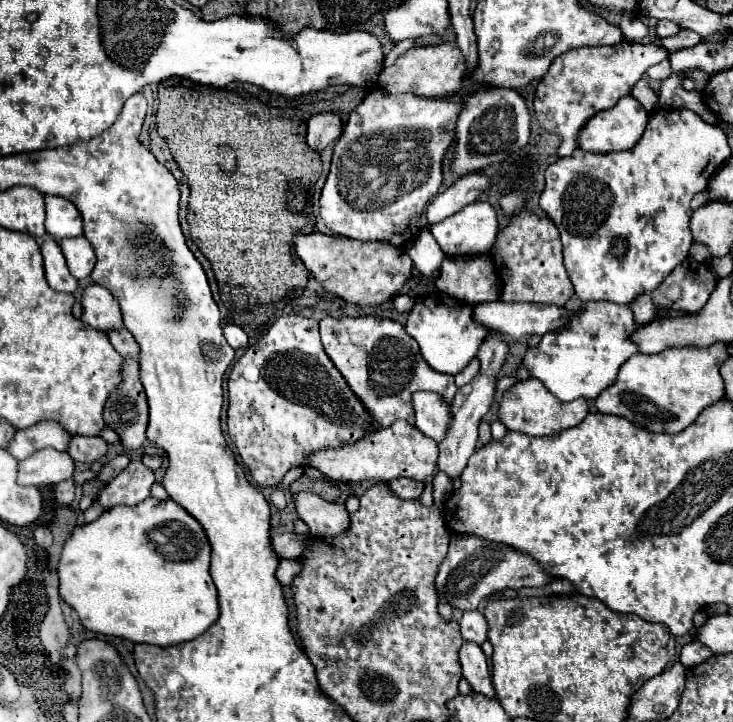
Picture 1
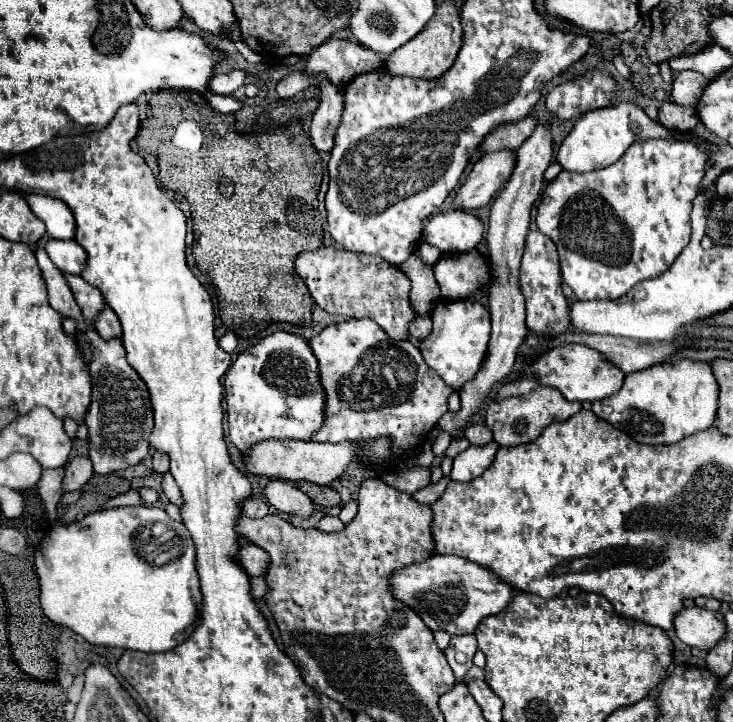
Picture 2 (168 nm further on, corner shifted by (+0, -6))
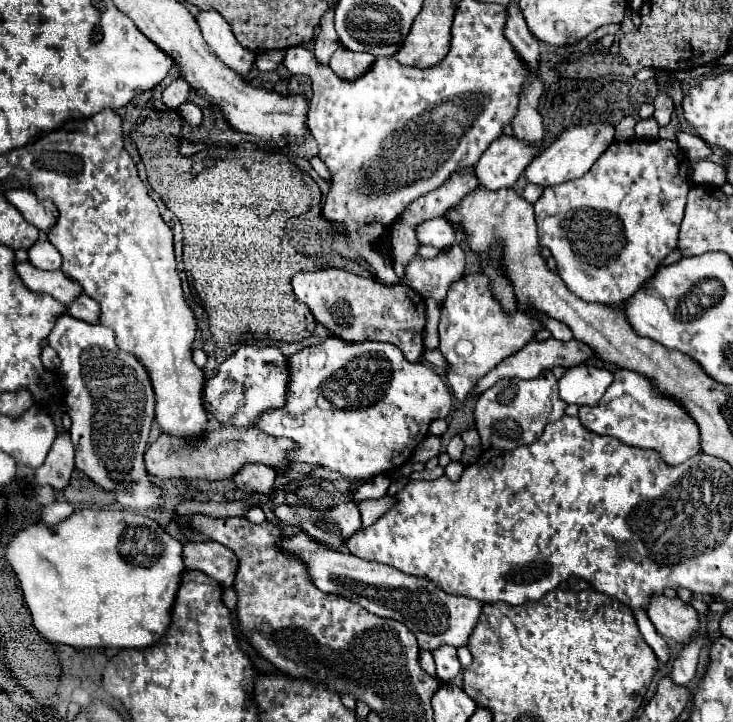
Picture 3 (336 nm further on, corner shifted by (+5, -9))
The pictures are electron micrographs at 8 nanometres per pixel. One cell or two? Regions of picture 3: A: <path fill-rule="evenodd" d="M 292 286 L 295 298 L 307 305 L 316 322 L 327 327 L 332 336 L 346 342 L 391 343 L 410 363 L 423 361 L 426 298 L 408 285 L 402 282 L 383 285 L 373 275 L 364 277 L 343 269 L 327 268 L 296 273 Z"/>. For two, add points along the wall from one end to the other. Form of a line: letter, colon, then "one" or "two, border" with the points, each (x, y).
A: one

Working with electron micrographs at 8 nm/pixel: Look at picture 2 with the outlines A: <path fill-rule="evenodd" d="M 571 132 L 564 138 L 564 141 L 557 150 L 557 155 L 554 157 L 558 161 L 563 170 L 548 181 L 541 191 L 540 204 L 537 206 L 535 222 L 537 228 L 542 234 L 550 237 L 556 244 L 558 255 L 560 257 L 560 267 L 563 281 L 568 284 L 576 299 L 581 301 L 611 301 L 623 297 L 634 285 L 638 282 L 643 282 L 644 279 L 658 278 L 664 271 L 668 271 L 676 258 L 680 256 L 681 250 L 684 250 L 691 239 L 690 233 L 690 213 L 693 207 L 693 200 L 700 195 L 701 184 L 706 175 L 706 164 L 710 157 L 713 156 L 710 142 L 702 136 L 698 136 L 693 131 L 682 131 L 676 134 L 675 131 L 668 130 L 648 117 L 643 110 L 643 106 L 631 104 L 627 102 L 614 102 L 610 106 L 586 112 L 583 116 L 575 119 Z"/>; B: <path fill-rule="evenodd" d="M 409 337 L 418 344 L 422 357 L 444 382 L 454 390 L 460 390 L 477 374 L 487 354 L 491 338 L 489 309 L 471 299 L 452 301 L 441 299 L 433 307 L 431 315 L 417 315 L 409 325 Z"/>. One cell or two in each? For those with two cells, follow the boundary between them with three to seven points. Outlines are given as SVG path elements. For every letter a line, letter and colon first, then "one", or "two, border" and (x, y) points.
A: two, border (675, 134), (636, 141), (616, 161), (599, 169), (586, 172), (570, 172), (563, 169)
B: two, border (431, 315), (430, 330), (417, 343)

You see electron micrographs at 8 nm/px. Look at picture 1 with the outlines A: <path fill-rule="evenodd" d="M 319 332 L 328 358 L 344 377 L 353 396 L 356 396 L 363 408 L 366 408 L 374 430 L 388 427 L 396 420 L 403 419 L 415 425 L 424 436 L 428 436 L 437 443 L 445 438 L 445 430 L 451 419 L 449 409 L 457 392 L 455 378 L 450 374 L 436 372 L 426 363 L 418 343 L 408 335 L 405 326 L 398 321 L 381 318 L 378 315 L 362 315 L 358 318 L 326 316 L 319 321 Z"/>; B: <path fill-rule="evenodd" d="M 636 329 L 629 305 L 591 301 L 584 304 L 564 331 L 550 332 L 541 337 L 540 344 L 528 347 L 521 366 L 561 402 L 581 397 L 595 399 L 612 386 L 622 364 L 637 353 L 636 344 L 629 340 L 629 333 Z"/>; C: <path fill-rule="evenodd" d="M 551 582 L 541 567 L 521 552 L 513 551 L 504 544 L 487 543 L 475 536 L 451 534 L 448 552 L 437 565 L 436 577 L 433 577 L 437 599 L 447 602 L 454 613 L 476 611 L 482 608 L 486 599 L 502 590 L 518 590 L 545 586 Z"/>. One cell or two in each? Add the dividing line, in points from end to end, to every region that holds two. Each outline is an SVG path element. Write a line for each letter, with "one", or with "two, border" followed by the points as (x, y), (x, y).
A: two, border (450, 404), (433, 391), (417, 391), (411, 400), (415, 424)
B: one
C: one

